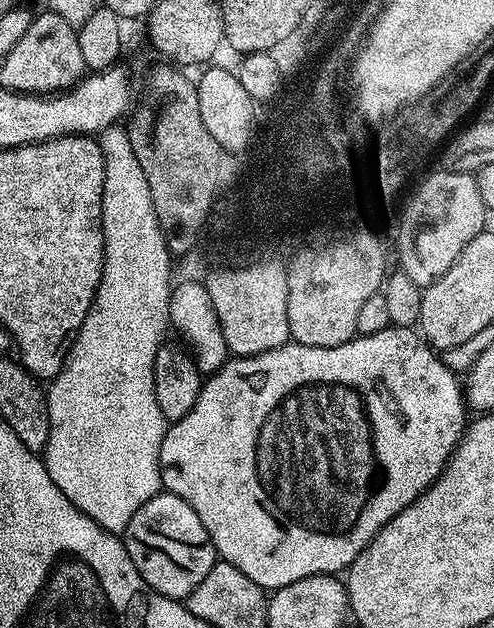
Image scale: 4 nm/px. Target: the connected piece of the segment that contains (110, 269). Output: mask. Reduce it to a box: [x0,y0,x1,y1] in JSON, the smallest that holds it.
[44,124,172,535]

